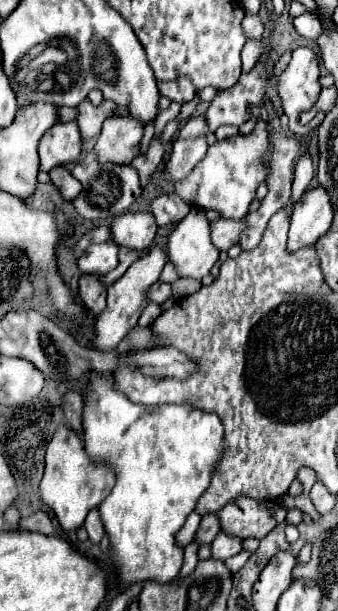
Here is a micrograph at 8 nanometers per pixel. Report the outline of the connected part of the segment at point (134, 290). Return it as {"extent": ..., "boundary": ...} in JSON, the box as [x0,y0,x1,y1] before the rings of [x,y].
{"extent":[93,244,167,350],"boundary":[[[153,244],[145,256],[141,256],[137,262],[129,266],[129,270],[109,286],[109,296],[107,296],[107,308],[95,318],[95,330],[97,336],[93,340],[93,346],[99,350],[115,350],[117,344],[137,326],[137,320],[143,312],[143,308],[149,304],[147,292],[149,288],[159,280],[161,270],[167,262],[167,254],[159,244]]]}

